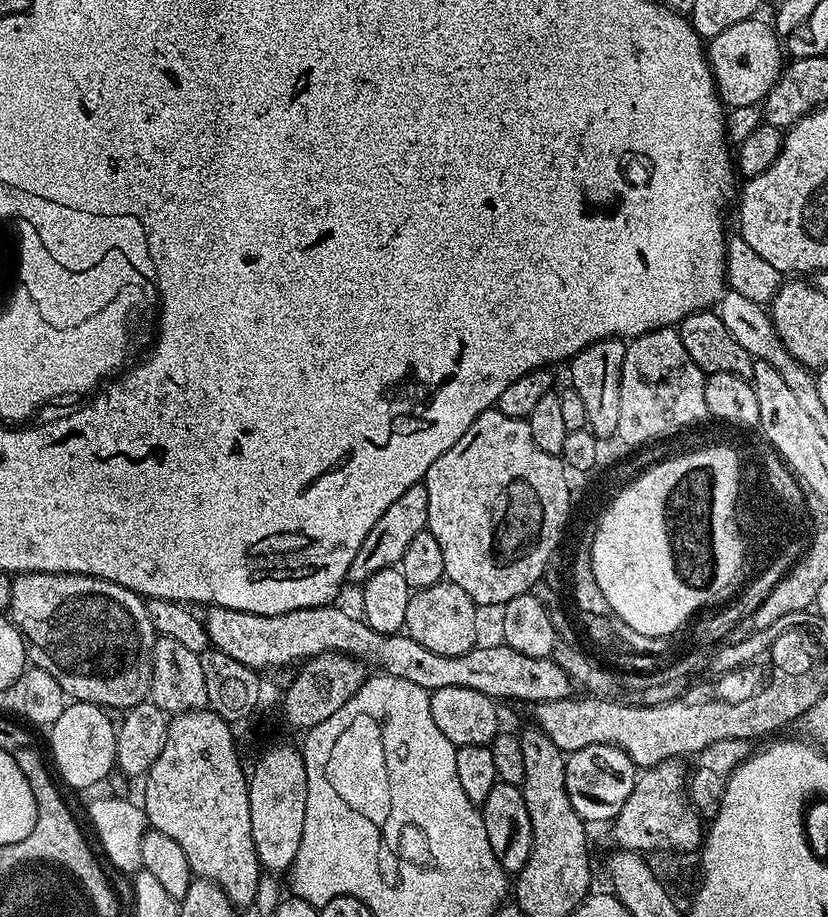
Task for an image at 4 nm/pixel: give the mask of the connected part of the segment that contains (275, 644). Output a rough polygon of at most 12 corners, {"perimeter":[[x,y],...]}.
{"perimeter":[[226,606],[208,643],[257,670],[327,652],[431,694],[535,706],[573,695],[551,656],[503,642],[447,656],[337,606],[263,616]]}

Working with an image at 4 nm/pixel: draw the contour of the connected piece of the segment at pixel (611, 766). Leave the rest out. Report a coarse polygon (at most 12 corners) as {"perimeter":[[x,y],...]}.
{"perimeter":[[613,744],[567,757],[566,790],[585,823],[609,823],[638,769]]}

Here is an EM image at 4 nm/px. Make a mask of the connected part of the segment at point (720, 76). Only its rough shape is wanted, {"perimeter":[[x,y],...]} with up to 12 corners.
{"perimeter":[[738,22],[707,41],[729,109],[759,105],[784,71],[775,27]]}

